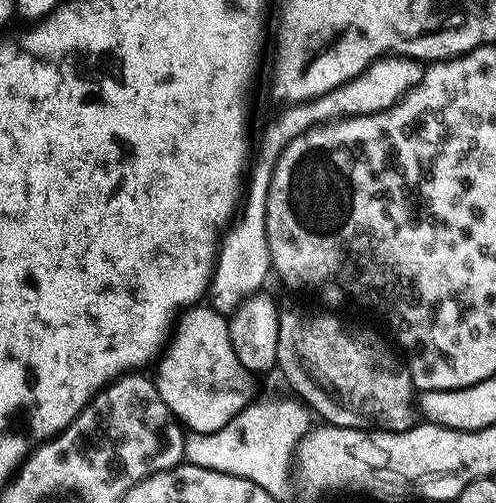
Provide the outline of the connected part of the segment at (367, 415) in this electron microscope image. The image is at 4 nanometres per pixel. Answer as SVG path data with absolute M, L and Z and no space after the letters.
M330 313L326 319L312 319L312 327L308 327L308 319L300 319L300 315L280 315L276 367L292 386L291 394L307 404L316 415L320 414L325 424L333 427L363 427L382 431L405 431L407 427L415 427L418 422L418 392L412 385L412 374L405 360L378 332L368 327L351 327L337 315Z

